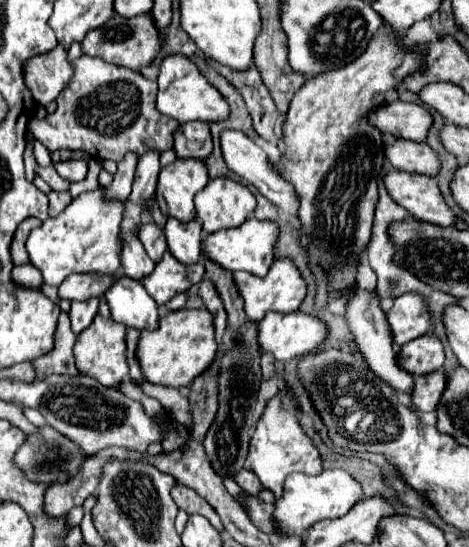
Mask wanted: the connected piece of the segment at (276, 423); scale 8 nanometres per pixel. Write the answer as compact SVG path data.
M284 384L284 388L280 392L276 392L270 400L266 400L264 412L262 412L262 416L256 424L256 430L252 434L252 440L250 440L250 454L246 458L244 468L252 470L260 478L262 486L266 490L270 490L276 498L280 498L282 484L288 474L292 474L292 472L318 474L324 470L322 456L320 456L316 444L302 430L300 406L298 406L294 392L290 392L288 384Z

